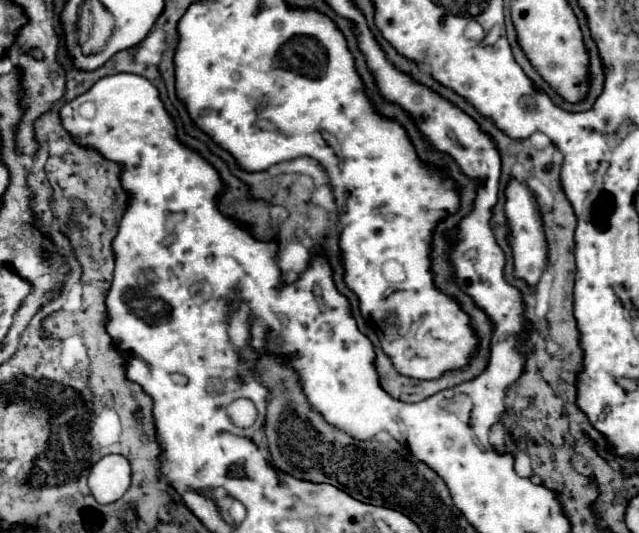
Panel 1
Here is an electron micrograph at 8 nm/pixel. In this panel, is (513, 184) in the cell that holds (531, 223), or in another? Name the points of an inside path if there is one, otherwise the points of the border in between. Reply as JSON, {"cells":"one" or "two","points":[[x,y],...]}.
{"cells":"one","points":[[526,203]]}

